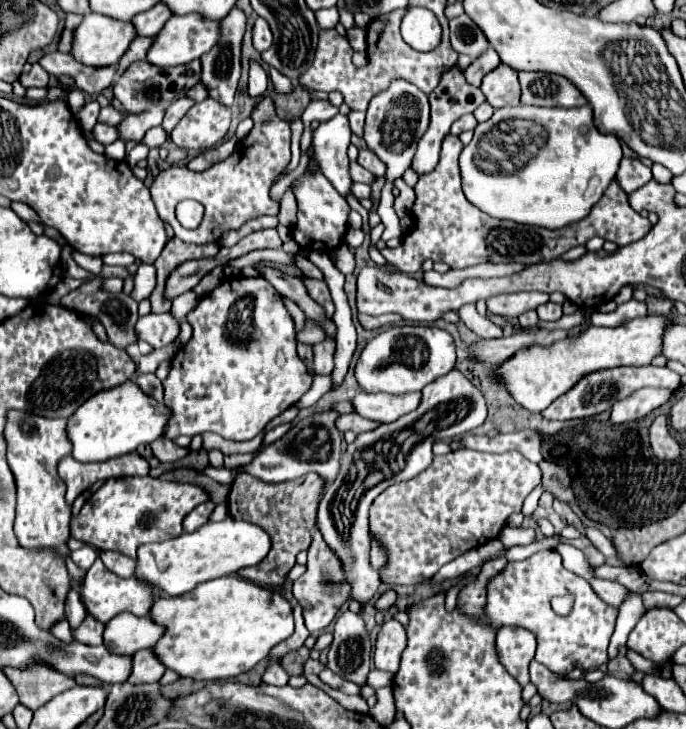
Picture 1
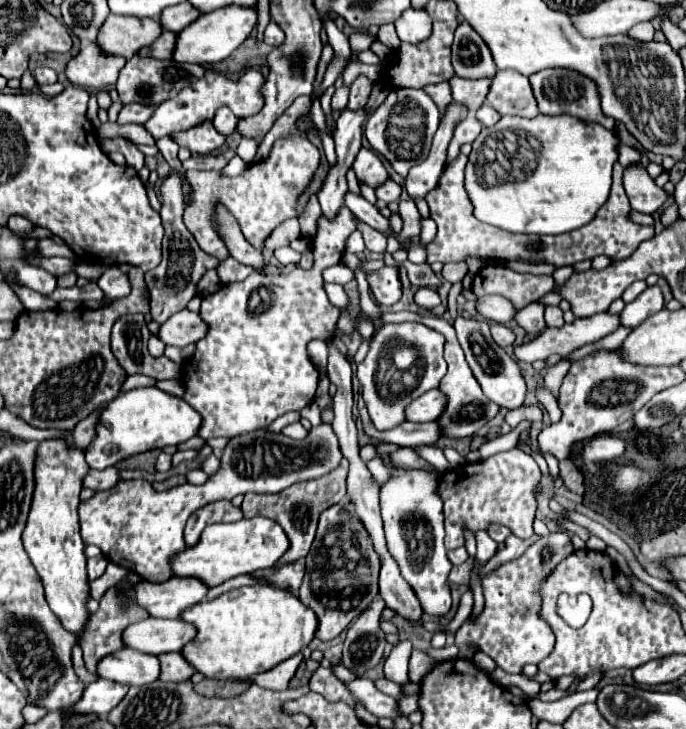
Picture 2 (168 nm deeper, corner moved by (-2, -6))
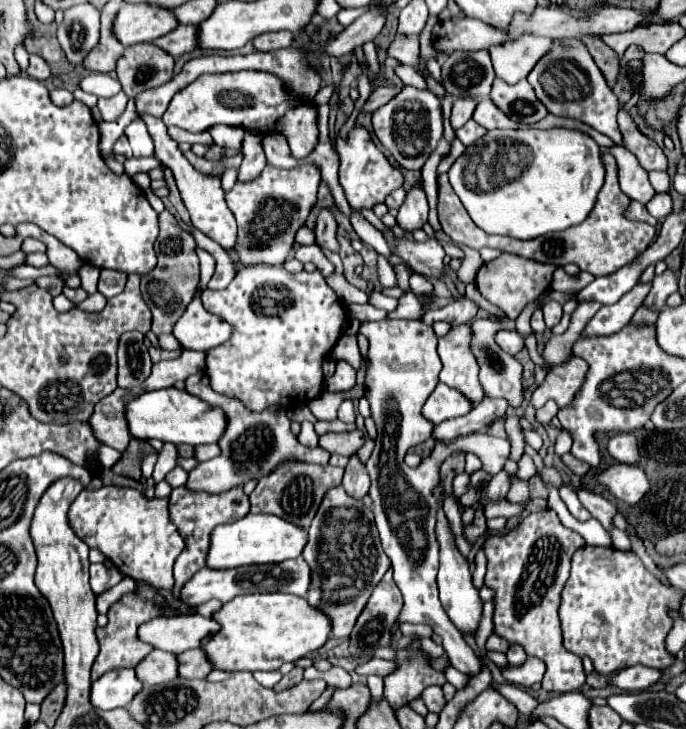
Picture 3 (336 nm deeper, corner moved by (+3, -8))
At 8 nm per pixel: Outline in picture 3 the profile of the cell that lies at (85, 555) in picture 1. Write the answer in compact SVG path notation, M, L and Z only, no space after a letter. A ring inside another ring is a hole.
M90 565L90 587L94 593L102 593L116 583L120 583L122 575L116 567L104 567L104 565Z

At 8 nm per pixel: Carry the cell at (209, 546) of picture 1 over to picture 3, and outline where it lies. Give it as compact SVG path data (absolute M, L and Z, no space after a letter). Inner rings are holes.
M248 513L240 521L218 525L212 531L212 547L208 549L208 569L236 569L244 565L262 565L294 559L302 553L306 543L306 531L276 517L276 515L252 515Z

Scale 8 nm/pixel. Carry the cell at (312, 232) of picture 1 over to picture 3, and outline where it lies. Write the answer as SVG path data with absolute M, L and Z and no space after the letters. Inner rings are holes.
M270 265L242 267L226 289L204 289L202 305L232 325L232 337L224 345L206 351L204 373L208 375L216 393L244 401L246 409L252 409L252 413L260 413L272 405L280 405L284 409L304 407L314 397L318 397L322 391L322 359L336 345L338 337L342 335L342 323L346 319L344 305L326 285L320 269L312 273L288 273L276 271L276 267Z

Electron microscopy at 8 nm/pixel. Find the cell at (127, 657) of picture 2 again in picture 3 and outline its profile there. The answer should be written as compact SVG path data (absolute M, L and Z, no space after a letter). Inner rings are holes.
M154 649L152 653L148 653L148 657L144 657L144 661L140 661L140 665L134 667L134 671L138 681L142 681L144 685L158 685L172 681L178 675L176 667L178 665L174 653Z

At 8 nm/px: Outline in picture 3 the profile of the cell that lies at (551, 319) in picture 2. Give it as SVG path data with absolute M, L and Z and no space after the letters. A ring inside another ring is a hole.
M548 299L548 301L544 301L542 311L544 311L546 327L550 327L550 329L552 329L554 325L558 325L558 323L560 323L560 317L562 317L562 305L560 305L560 303L556 303L556 301Z

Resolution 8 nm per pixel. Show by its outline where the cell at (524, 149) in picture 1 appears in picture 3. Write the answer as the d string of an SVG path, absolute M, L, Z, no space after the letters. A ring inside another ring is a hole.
M522 127L488 131L480 141L466 147L448 171L448 177L452 189L480 229L514 239L536 239L544 233L580 225L596 203L596 195L604 185L604 173L600 147L588 133L566 127Z

